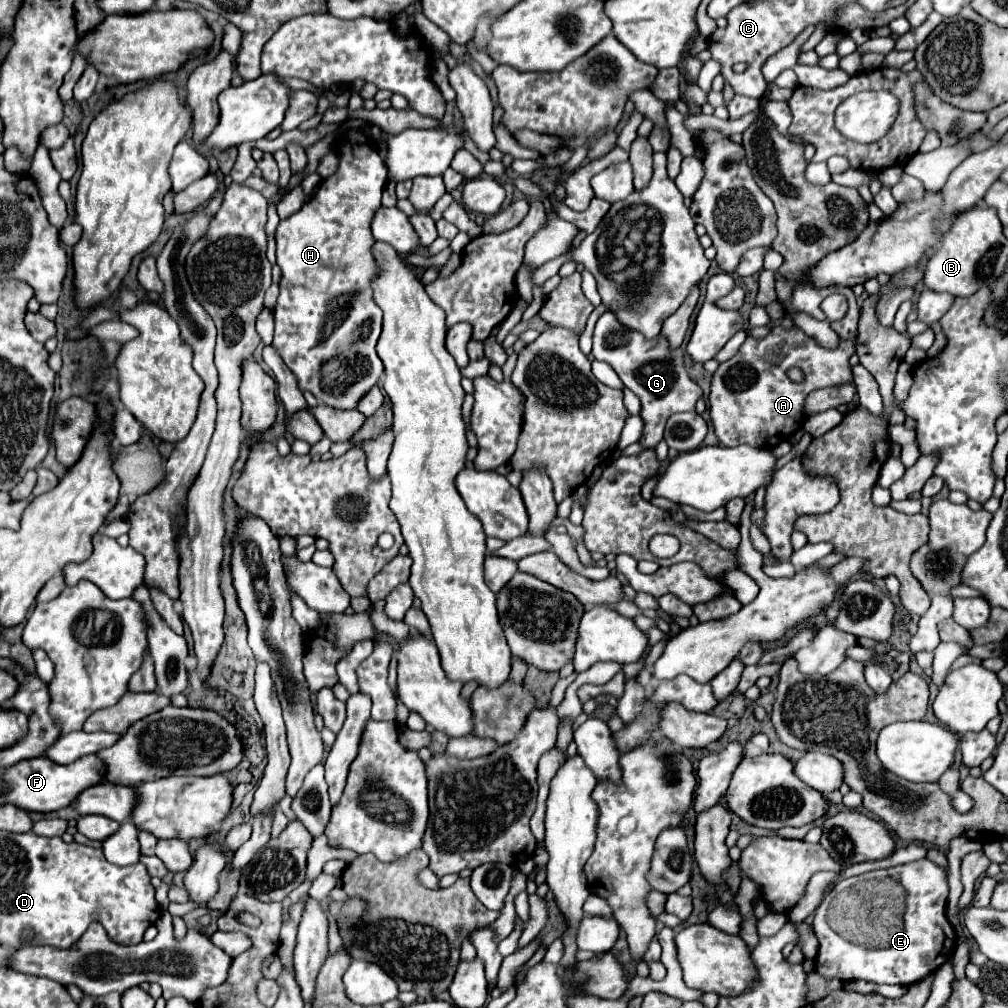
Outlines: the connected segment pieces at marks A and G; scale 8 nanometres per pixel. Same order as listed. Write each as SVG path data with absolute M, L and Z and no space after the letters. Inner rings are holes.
M772 327L772 333L760 341L748 335L740 351L726 363L720 363L712 377L708 411L720 445L754 445L770 449L790 439L790 435L802 429L806 421L804 401L808 393L828 385L842 385L844 381L852 381L848 359L854 353L854 345L856 339L850 339L840 341L836 349L824 349L796 327ZM790 367L802 369L802 383L794 383L786 375Z
M606 311L594 327L592 355L598 361L602 359L610 363L614 371L620 375L622 383L640 397L640 417L644 421L640 445L646 449L654 449L662 441L664 425L672 413L694 411L696 401L702 397L700 385L688 375L684 367L684 353L680 349L670 349L664 335L646 339L642 333L626 329L612 311Z

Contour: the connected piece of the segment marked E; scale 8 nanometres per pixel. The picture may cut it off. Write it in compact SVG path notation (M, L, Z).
M928 857L840 881L816 909L814 935L820 941L820 949L814 959L816 971L830 979L838 977L840 981L864 979L874 983L906 985L906 987L924 979L926 975L942 967L946 961L950 961L956 947L956 931L946 917L946 901L948 901L946 869L936 865Z

